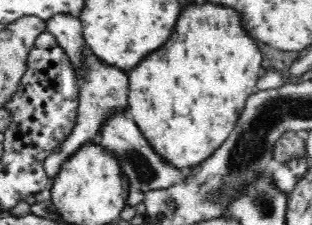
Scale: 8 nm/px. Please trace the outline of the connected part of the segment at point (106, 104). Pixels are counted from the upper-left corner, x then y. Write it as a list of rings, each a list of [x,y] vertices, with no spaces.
[[[89,46],[86,49],[86,56],[88,56],[88,69],[91,70],[87,70],[84,73],[84,80],[86,80],[86,82],[83,83],[78,93],[79,110],[77,113],[77,122],[70,130],[70,133],[50,150],[50,153],[44,160],[46,174],[52,179],[60,172],[62,165],[64,165],[77,150],[81,149],[81,146],[94,143],[95,140],[97,140],[100,125],[103,124],[103,120],[109,116],[109,112],[115,112],[115,110],[128,107],[128,74],[121,73],[118,69],[109,67],[108,65],[105,66],[105,62],[99,61],[99,59],[95,57],[95,54],[91,52]]]

